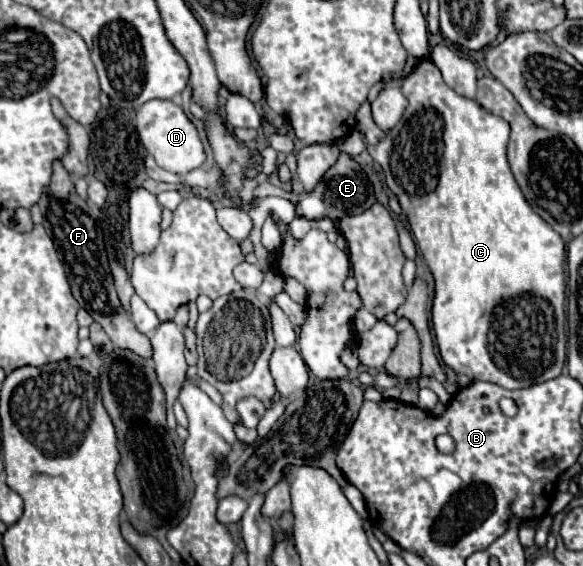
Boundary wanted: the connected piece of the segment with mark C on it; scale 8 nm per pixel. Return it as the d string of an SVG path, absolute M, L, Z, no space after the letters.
M421 58L415 70L401 80L401 92L409 100L409 106L403 112L401 122L389 130L389 134L375 146L367 146L369 154L375 162L381 164L385 182L389 190L397 196L401 208L409 216L409 230L413 234L413 240L417 248L421 250L433 278L435 278L435 300L433 300L433 330L437 336L439 352L443 362L453 368L457 374L467 374L471 380L487 380L495 382L507 390L527 388L551 378L557 378L565 364L565 350L567 350L567 338L565 338L565 242L561 236L539 216L533 212L533 208L527 204L523 192L519 192L519 184L515 184L515 176L511 176L511 168L507 164L507 140L511 126L499 118L491 116L479 102L459 96L453 88L449 88L439 72L439 68L429 60Z

